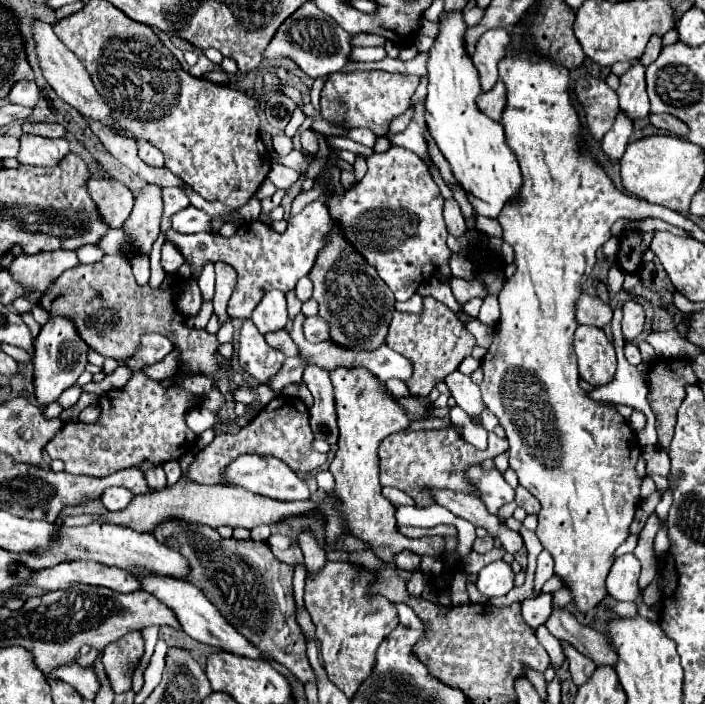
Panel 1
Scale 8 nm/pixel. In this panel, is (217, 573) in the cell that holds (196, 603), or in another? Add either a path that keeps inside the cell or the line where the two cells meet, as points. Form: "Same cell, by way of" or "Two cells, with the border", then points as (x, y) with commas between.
Two cells, with the border (187, 580), (193, 586), (200, 589), (208, 598), (208, 601), (216, 605), (216, 609), (220, 610), (224, 619), (260, 651)

